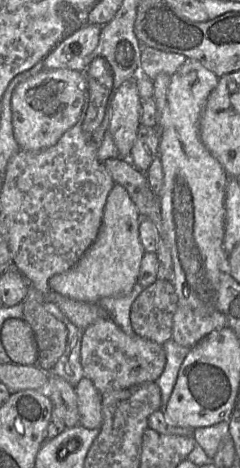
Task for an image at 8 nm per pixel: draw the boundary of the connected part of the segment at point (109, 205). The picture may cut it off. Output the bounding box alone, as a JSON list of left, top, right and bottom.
[51,184,145,303]

